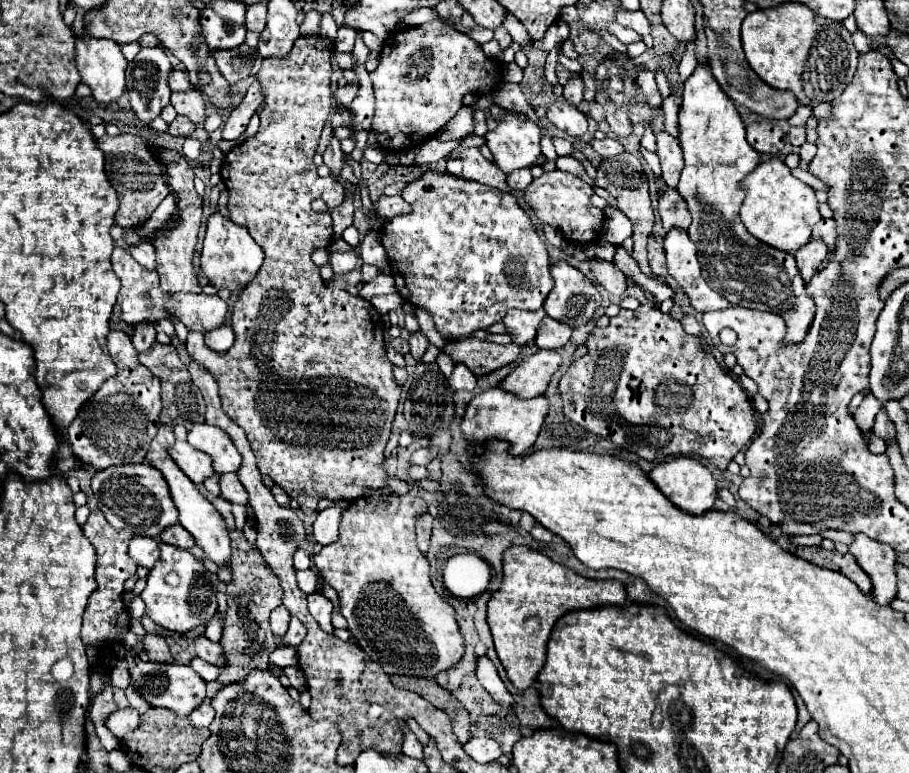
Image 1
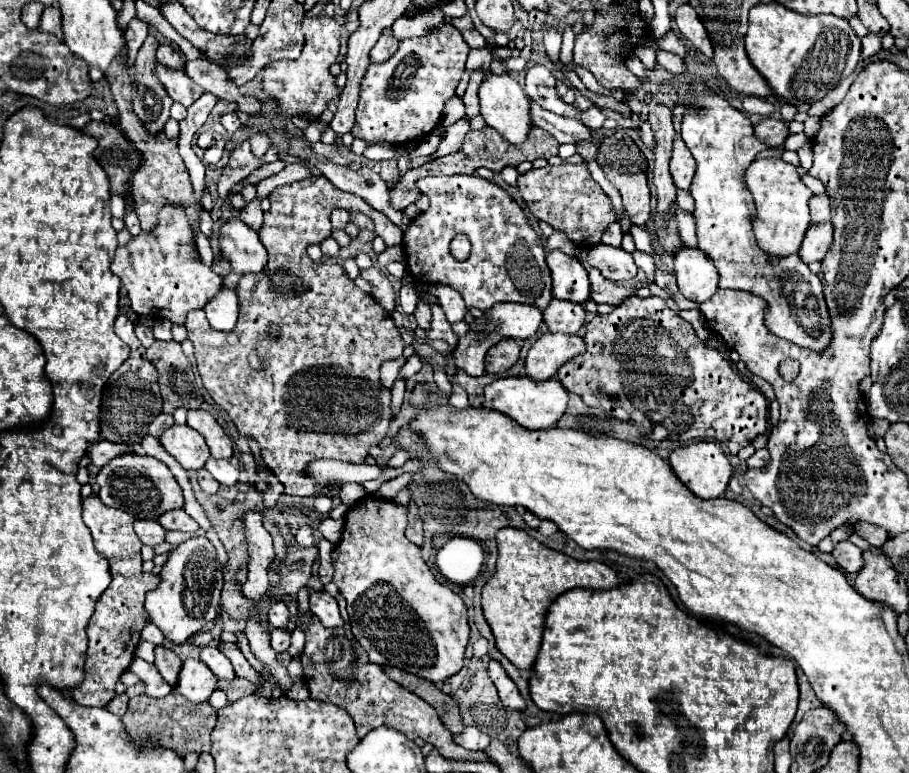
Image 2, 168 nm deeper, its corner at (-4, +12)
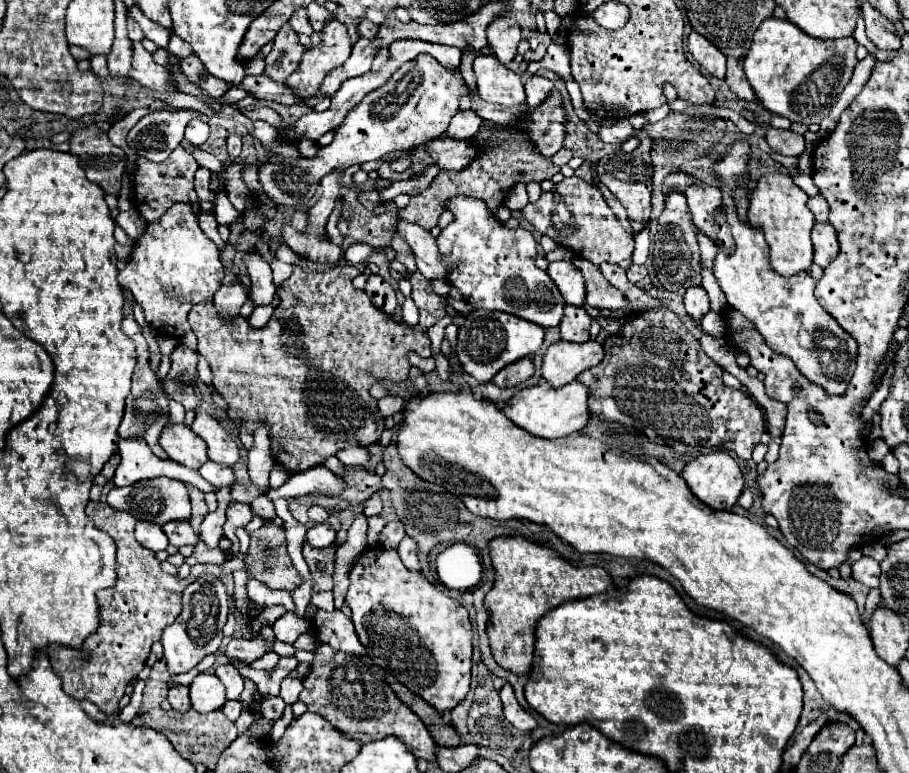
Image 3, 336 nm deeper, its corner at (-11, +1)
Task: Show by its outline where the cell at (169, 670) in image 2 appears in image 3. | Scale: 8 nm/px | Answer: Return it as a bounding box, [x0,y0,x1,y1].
[168,686,190,712]

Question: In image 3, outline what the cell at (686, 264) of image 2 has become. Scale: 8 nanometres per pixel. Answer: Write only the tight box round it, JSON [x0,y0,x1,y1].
[684,288,710,320]

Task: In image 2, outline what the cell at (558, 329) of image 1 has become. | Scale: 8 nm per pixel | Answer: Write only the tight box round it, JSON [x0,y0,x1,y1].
[543,299,585,335]

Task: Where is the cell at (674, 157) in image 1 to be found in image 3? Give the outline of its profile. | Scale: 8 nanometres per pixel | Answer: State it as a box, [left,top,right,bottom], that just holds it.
[686,180,734,254]

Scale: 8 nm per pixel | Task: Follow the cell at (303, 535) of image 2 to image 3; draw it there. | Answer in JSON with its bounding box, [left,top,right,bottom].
[308,524,336,548]

